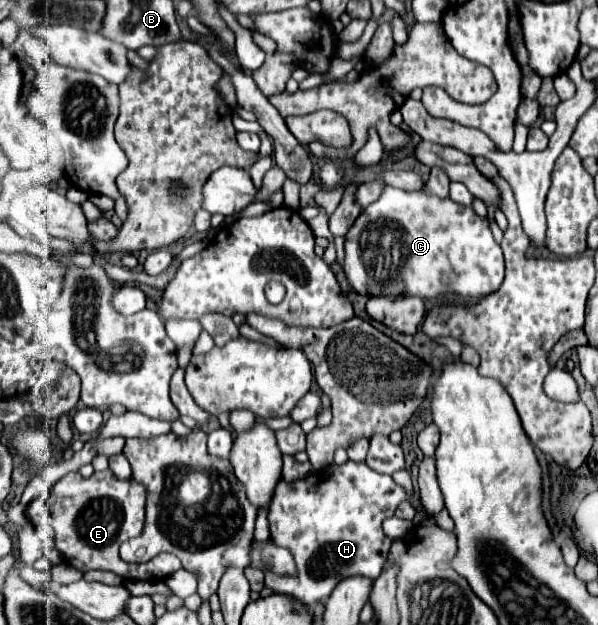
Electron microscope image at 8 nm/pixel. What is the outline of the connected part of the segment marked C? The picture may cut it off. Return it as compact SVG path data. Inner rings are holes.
M388 185L388 187L384 187L382 197L380 197L376 203L372 203L368 209L364 209L360 221L362 221L362 223L368 223L368 221L372 223L372 221L378 219L378 217L382 217L382 225L352 225L350 231L346 233L342 271L344 271L348 283L352 285L352 289L354 289L358 295L370 295L370 297L382 295L382 297L390 297L390 299L398 299L398 297L406 295L406 297L420 297L420 299L424 299L424 301L446 299L446 297L452 297L452 295L454 295L454 297L462 297L462 299L466 299L466 297L480 299L480 297L484 297L484 295L494 293L494 291L502 285L502 281L504 281L504 255L502 255L502 249L500 249L500 245L494 241L494 237L492 237L490 223L488 223L486 219L480 219L480 217L472 211L472 207L464 207L464 205L460 205L460 203L454 203L452 199L440 199L440 197L430 195L430 193L424 193L424 191L420 191L420 193L408 193L408 191L404 191L404 189L396 189L396 187L390 187L390 185Z

